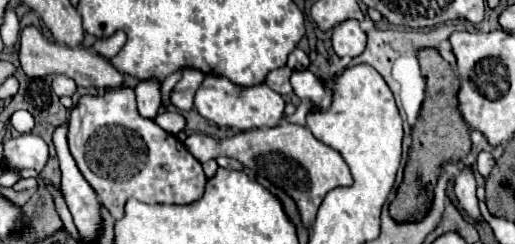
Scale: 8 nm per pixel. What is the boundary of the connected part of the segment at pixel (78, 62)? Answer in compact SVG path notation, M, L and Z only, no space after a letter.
M28 26L20 34L20 64L22 70L32 78L44 78L50 74L64 74L72 78L78 86L84 88L120 88L124 84L124 74L120 74L110 60L100 56L98 52L90 52L86 48L68 48L62 44L48 42L42 32L38 32L34 26Z

